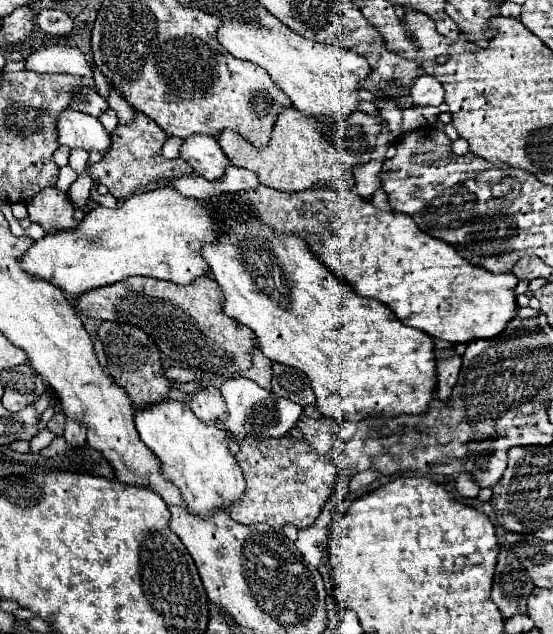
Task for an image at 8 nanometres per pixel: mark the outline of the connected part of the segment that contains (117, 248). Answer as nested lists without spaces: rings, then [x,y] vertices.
[[[172,188],[134,194],[116,208],[96,204],[72,230],[36,240],[20,258],[22,270],[54,282],[70,300],[84,292],[120,282],[128,276],[150,276],[176,284],[194,282],[208,272],[200,248],[216,240],[214,212],[198,198],[180,196]]]

